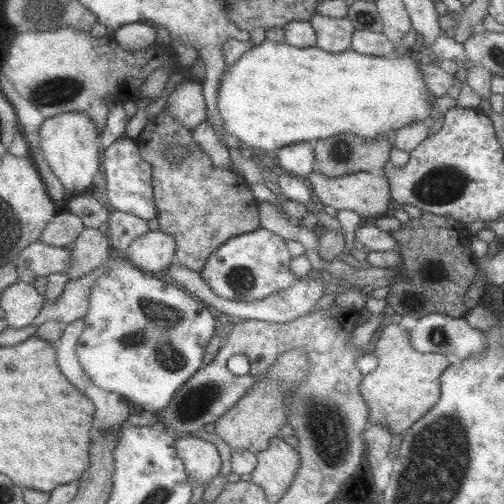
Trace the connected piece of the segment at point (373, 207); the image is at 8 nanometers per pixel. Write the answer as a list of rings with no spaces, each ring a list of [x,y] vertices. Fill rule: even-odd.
[[[316,170],[307,176],[314,187],[314,192],[321,200],[321,206],[330,205],[336,210],[354,210],[362,217],[380,217],[389,213],[394,205],[390,195],[390,182],[384,178],[382,173],[357,172],[339,178],[325,177]]]

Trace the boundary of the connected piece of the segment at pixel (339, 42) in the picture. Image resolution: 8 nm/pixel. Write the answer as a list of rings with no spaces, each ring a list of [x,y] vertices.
[[[317,12],[309,21],[316,31],[317,48],[332,54],[342,53],[351,48],[355,28],[347,16],[330,18]]]

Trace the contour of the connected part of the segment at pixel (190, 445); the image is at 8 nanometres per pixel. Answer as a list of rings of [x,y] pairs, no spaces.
[[[192,435],[180,436],[175,447],[187,473],[196,484],[204,484],[206,487],[208,482],[220,473],[222,460],[212,442]]]

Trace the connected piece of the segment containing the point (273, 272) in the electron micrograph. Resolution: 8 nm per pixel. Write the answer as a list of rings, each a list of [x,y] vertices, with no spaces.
[[[258,229],[251,233],[238,234],[234,238],[229,238],[221,244],[212,254],[210,254],[204,268],[200,270],[200,275],[210,285],[212,291],[222,298],[236,300],[240,302],[254,302],[260,300],[274,292],[284,290],[298,281],[298,276],[292,274],[290,261],[293,256],[288,252],[286,240],[271,230]]]

